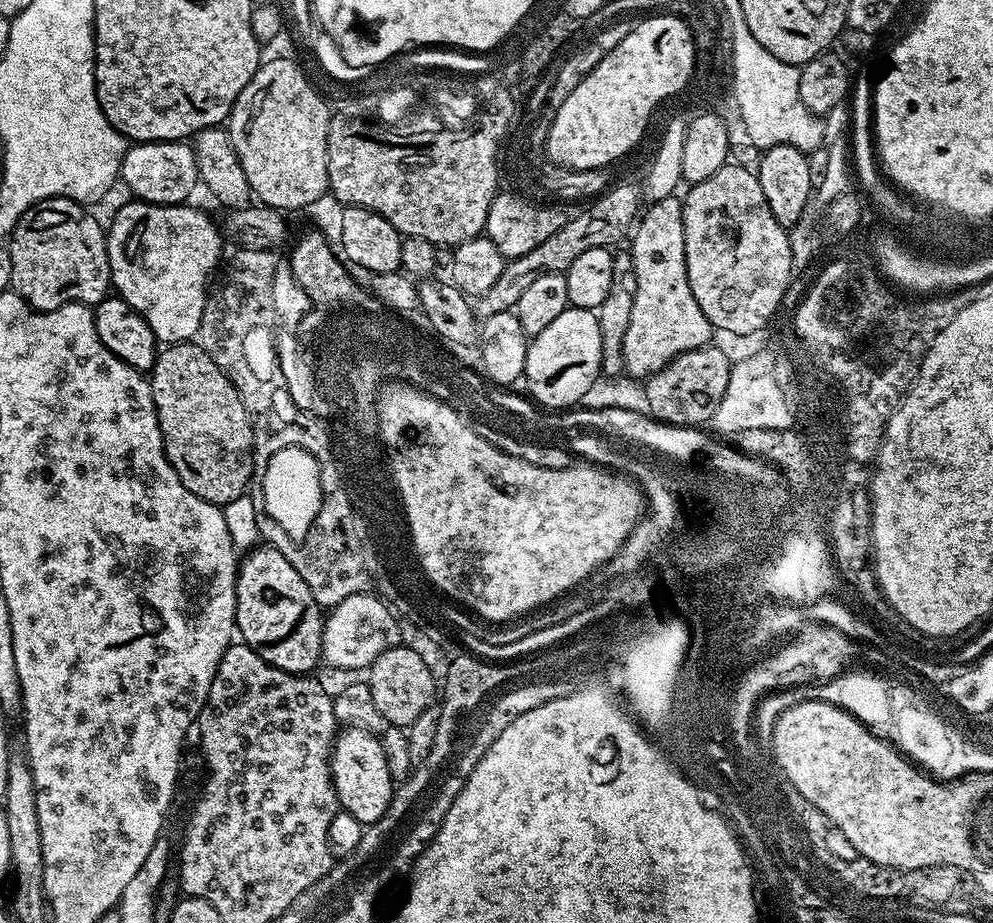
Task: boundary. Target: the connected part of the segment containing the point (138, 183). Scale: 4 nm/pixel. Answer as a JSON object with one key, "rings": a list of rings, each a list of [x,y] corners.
{"rings":[[[136,142],[129,147],[127,154],[124,155],[124,161],[120,167],[120,179],[126,182],[132,191],[133,197],[137,200],[144,200],[147,204],[183,204],[189,199],[188,195],[191,194],[195,188],[198,188],[198,181],[200,179],[198,166],[195,162],[195,149],[193,145],[188,142]]]}

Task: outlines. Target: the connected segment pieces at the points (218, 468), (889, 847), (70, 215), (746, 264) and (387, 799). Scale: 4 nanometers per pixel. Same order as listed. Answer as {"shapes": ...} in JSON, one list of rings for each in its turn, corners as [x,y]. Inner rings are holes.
{"shapes":[[[[198,342],[167,345],[156,357],[156,365],[150,373],[150,383],[156,417],[164,439],[164,453],[168,455],[168,461],[174,466],[182,486],[198,494],[198,498],[221,506],[245,495],[249,491],[248,483],[252,480],[254,460],[252,423],[248,421],[238,390],[217,366],[214,358],[210,358],[210,354],[206,354]]],[[[807,698],[801,704],[786,708],[778,718],[773,726],[773,750],[780,753],[789,776],[800,788],[806,788],[806,794],[814,794],[814,801],[820,804],[822,814],[842,830],[850,840],[850,845],[854,846],[857,857],[863,858],[869,865],[899,868],[904,873],[919,868],[957,869],[960,864],[964,864],[960,872],[968,874],[968,864],[972,864],[972,837],[968,835],[968,816],[972,816],[973,805],[976,804],[970,786],[972,772],[957,777],[951,783],[941,782],[925,774],[915,763],[905,759],[891,743],[888,745],[886,741],[879,740],[875,734],[875,731],[865,727],[850,712],[830,703]],[[946,832],[950,832],[954,840],[958,836],[960,844],[964,842],[964,856],[946,856]]],[[[63,198],[43,200],[35,210],[25,212],[12,229],[6,247],[10,254],[10,262],[14,265],[11,291],[17,292],[38,312],[58,310],[67,304],[95,306],[109,295],[112,288],[112,271],[108,261],[105,229],[98,226],[87,207],[77,204],[75,200]]],[[[729,162],[710,174],[702,182],[691,185],[683,193],[682,226],[684,227],[684,249],[686,270],[694,302],[702,306],[702,314],[712,323],[713,329],[734,335],[753,334],[769,327],[772,315],[784,304],[783,295],[790,290],[792,280],[791,239],[789,233],[770,214],[766,206],[766,194],[762,194],[760,177],[755,171]]],[[[341,727],[332,742],[332,785],[337,805],[354,814],[362,825],[378,822],[390,806],[394,785],[390,770],[386,770],[385,741],[375,731]],[[377,736],[377,737],[376,737]]]]}

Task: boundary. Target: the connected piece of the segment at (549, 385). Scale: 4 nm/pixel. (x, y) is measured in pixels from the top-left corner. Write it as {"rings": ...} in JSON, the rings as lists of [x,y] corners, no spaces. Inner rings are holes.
{"rings":[[[569,306],[542,334],[531,337],[523,379],[528,380],[531,399],[552,410],[571,409],[592,388],[596,376],[601,375],[602,338],[598,334],[596,313],[591,308]]]}

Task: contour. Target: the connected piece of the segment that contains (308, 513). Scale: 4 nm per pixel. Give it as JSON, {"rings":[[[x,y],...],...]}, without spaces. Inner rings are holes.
{"rings":[[[285,448],[269,455],[262,480],[262,498],[258,509],[277,527],[283,541],[301,546],[311,522],[322,508],[323,496],[319,489],[321,482],[320,463],[307,455],[296,455]]]}

